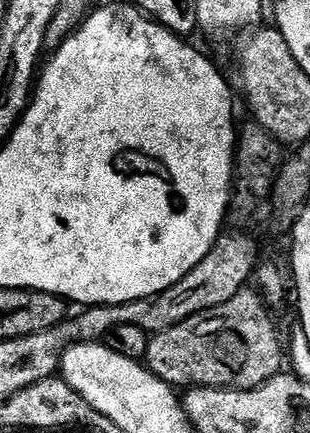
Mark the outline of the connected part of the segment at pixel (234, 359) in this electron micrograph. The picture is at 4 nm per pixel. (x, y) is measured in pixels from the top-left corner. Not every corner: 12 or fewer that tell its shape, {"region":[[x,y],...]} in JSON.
{"region":[[254,290],[152,335],[174,388],[250,390],[282,373],[282,335]]}

